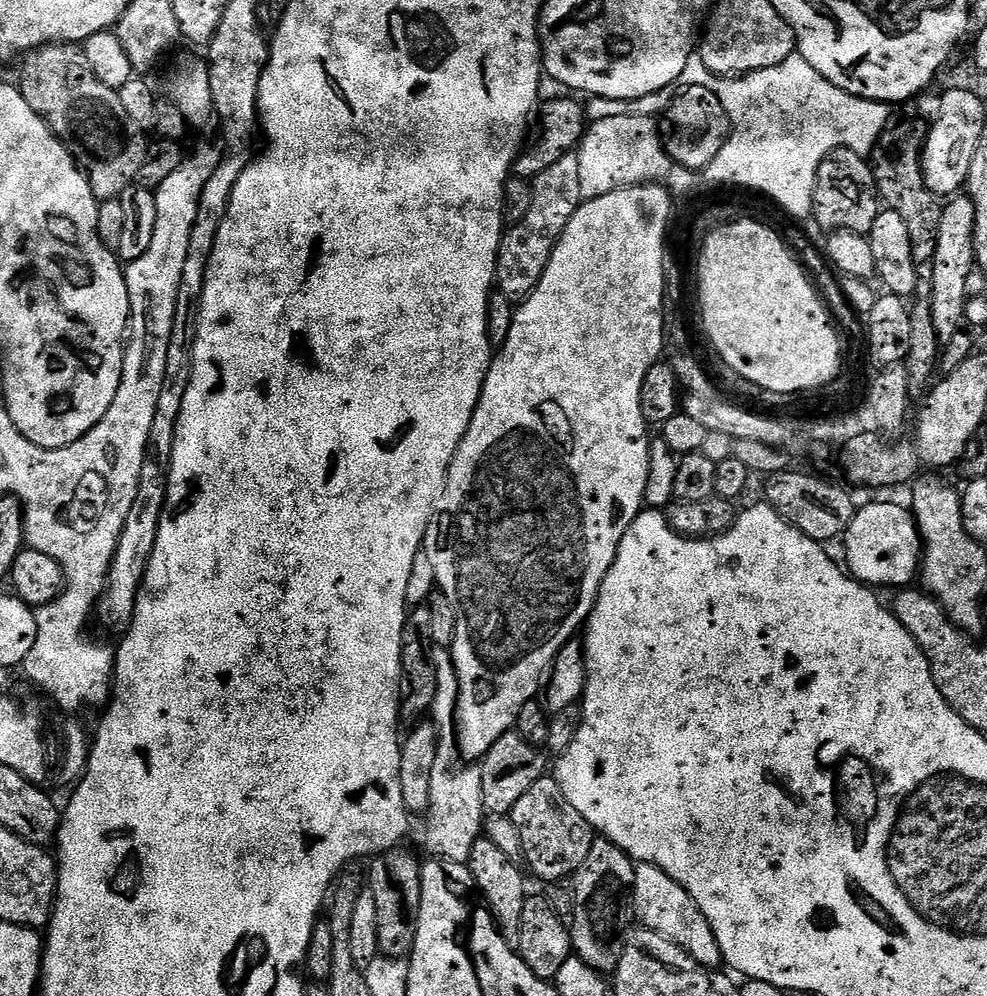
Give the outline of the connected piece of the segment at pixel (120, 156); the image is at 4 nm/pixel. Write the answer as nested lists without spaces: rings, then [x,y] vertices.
[[[79,43],[46,44],[43,48],[34,48],[23,57],[18,87],[22,98],[30,102],[30,110],[37,112],[48,124],[53,134],[68,147],[68,152],[84,170],[92,193],[97,201],[115,200],[137,183],[138,177],[148,159],[149,141],[144,141],[145,129],[130,122],[130,114],[122,106],[119,91],[106,82],[94,78],[94,70],[86,62],[86,54]]]

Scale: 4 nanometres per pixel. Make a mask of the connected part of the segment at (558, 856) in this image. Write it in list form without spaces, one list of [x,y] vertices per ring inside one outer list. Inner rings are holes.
[[[545,774],[541,780],[534,782],[534,786],[518,798],[518,806],[514,806],[510,815],[518,830],[523,863],[526,868],[528,863],[527,871],[532,871],[538,879],[543,882],[563,881],[575,874],[582,862],[586,862],[594,829],[588,825],[586,818],[582,818],[582,814],[578,814],[578,810],[574,810],[574,806],[570,806],[566,794],[562,794],[562,786],[551,775]]]

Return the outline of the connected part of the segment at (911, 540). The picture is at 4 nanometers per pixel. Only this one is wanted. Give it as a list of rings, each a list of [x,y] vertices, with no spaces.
[[[868,504],[865,508],[864,505],[857,507],[856,517],[844,531],[843,544],[843,563],[853,580],[877,589],[903,590],[917,579],[922,559],[920,531],[905,505],[904,508],[900,504]]]

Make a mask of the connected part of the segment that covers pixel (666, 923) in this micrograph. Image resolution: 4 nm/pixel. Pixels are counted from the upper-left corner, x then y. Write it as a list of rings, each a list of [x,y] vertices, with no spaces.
[[[636,864],[633,911],[635,919],[643,927],[662,934],[662,938],[670,938],[670,942],[682,946],[682,950],[686,950],[686,954],[690,954],[690,958],[694,958],[703,968],[716,970],[721,967],[722,957],[718,938],[714,938],[710,922],[706,922],[694,898],[690,898],[690,894],[686,894],[686,890],[682,890],[682,886],[674,882],[674,878],[667,876],[662,869],[652,864]]]

